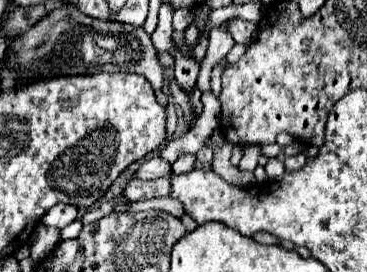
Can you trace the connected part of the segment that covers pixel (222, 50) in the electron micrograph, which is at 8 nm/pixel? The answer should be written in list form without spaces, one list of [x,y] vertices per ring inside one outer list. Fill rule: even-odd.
[[[215,28],[213,32],[209,32],[209,50],[207,50],[207,56],[203,58],[201,62],[201,72],[199,72],[199,80],[197,80],[197,86],[201,92],[209,92],[209,78],[211,78],[211,70],[213,66],[225,58],[229,54],[229,50],[233,48],[233,38],[229,32],[225,32],[223,28]]]

